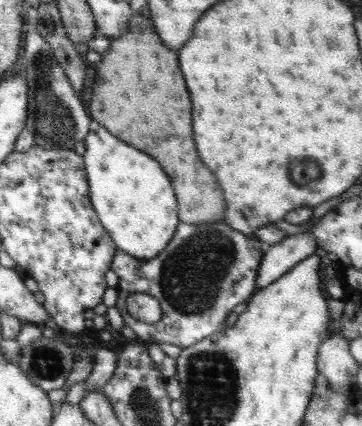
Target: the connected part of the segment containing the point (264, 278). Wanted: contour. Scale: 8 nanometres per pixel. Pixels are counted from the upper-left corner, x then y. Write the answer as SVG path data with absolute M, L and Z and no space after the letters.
M306 232L288 236L272 246L268 245L265 258L262 258L261 270L257 274L258 289L280 280L300 261L311 256L316 248L314 238Z

